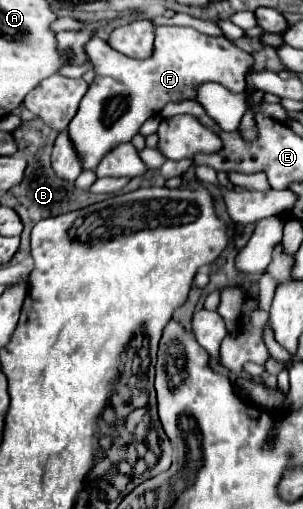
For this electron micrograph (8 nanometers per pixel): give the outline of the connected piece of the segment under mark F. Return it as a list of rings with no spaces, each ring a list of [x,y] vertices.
[[[156,26],[154,36],[158,54],[152,54],[148,60],[128,58],[112,50],[98,36],[86,42],[84,50],[94,64],[96,78],[68,126],[68,138],[82,162],[82,170],[96,170],[108,152],[128,142],[150,116],[166,106],[166,102],[192,100],[200,84],[218,82],[230,92],[242,92],[246,88],[246,72],[252,68],[254,58],[230,40],[202,34],[190,26]]]

